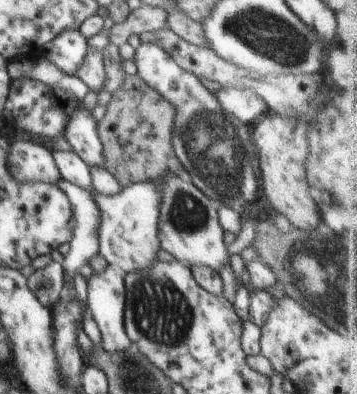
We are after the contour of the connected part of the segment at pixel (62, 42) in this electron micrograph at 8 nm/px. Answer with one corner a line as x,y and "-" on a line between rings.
64,30
45,44
44,56
64,74
74,76
87,53
87,40
80,30

